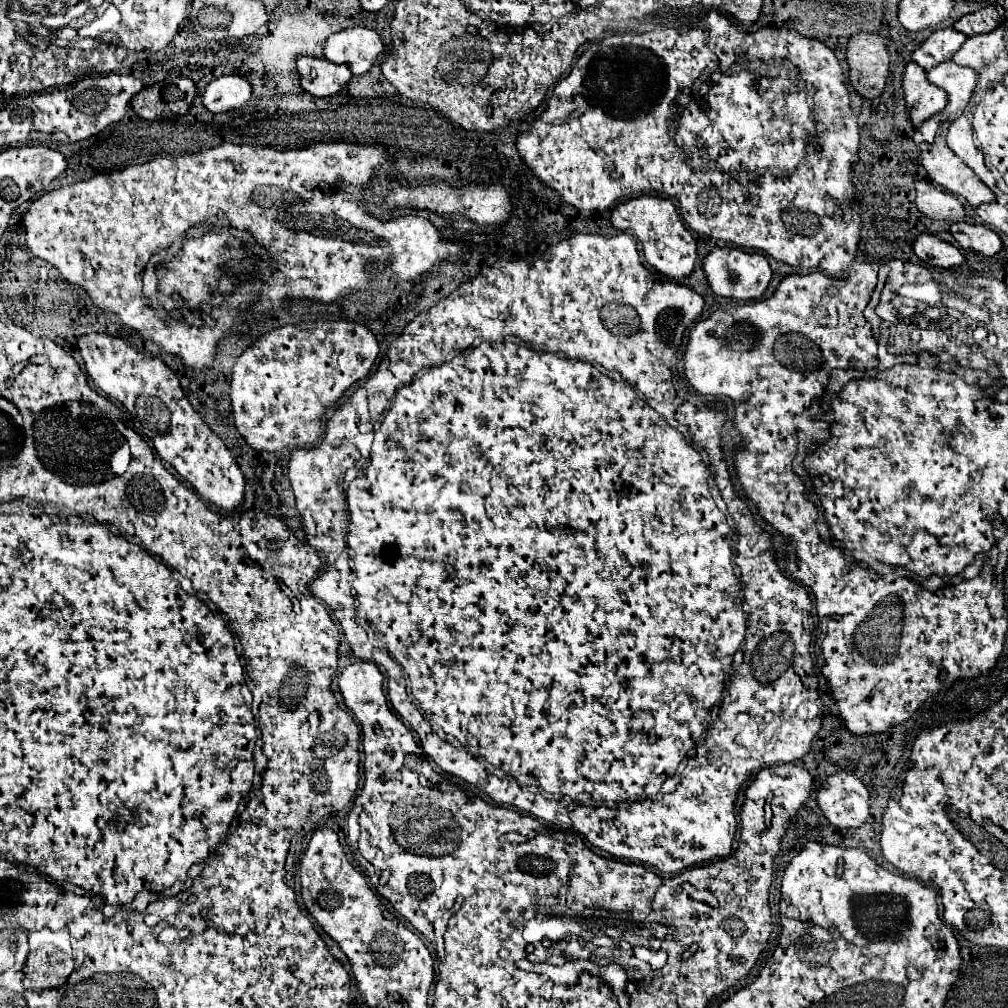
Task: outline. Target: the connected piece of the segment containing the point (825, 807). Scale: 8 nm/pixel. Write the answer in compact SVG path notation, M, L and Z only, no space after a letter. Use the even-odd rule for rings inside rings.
M852 773L830 775L818 791L818 805L836 827L860 827L870 817L870 793Z

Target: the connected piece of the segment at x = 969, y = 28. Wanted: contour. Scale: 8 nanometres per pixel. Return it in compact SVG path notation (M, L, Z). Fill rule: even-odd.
M988 5L988 7L980 9L980 11L976 11L976 13L964 15L960 21L954 23L954 27L960 33L966 33L968 37L972 37L972 35L978 35L978 33L990 33L1000 23L1002 23L1002 15L1000 15L998 7L996 5Z

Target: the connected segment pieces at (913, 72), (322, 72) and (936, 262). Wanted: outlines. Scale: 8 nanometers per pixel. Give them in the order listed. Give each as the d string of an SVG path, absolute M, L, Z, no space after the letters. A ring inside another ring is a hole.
M914 61L906 65L902 87L904 87L904 97L910 109L910 119L914 127L920 127L928 117L944 111L948 93L932 85L926 77L926 71L920 69L920 65L916 65Z
M300 57L298 73L302 89L314 97L332 97L352 79L352 69L348 69L348 65L336 65L316 57Z
M920 235L916 241L914 241L914 253L930 267L936 267L936 269L954 269L954 267L960 267L966 259L962 255L960 249L956 249L954 245L950 243L944 243L940 241L938 237L934 235Z

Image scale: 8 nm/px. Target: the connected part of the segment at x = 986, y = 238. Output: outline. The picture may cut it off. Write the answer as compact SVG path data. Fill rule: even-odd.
M952 223L950 227L954 239L958 241L962 251L976 251L986 257L994 257L1004 249L1002 239L986 225L970 225L970 223Z

